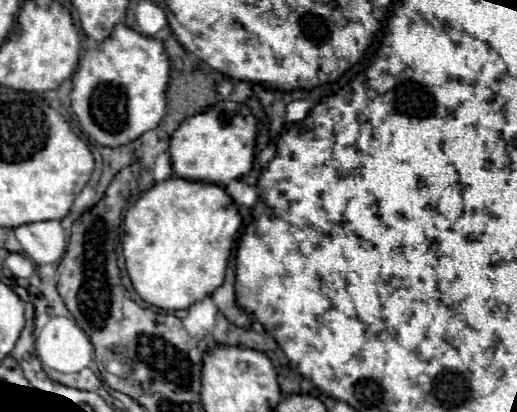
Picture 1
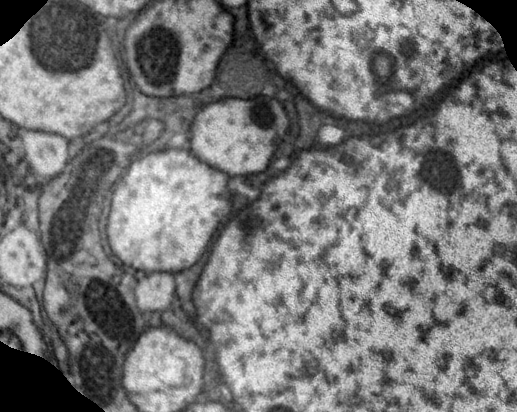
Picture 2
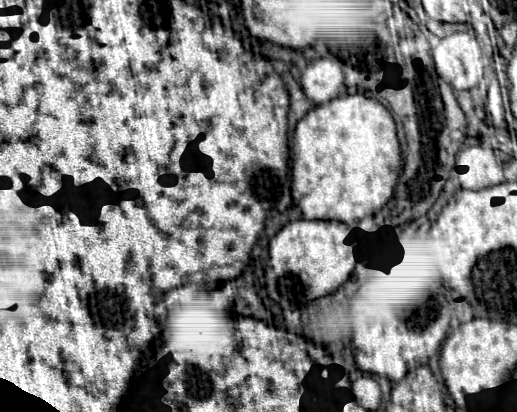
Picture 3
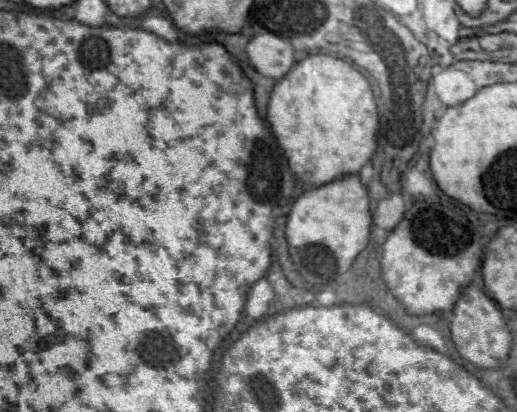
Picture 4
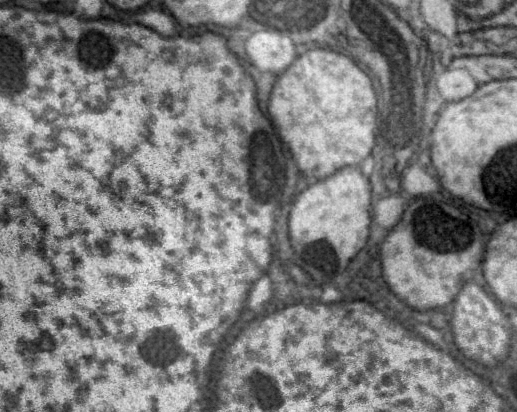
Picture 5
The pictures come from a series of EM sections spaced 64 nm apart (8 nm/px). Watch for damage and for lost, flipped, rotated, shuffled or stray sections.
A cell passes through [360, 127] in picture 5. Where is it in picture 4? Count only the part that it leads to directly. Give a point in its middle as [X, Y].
[325, 114]

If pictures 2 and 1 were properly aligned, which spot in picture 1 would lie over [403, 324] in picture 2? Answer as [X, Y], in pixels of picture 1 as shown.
[438, 255]

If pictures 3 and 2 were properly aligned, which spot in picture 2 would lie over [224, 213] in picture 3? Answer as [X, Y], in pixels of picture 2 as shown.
[293, 213]

